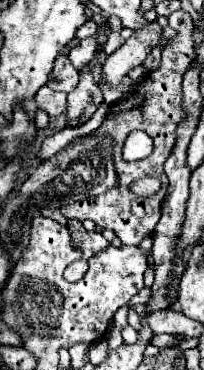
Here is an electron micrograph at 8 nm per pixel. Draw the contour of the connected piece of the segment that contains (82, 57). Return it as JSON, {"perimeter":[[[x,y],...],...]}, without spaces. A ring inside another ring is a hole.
{"perimeter":[[[87,37],[87,39],[81,41],[79,47],[73,47],[69,51],[69,59],[73,59],[73,65],[77,65],[77,69],[81,71],[87,63],[91,63],[95,59],[97,49],[99,49],[97,37]]]}

